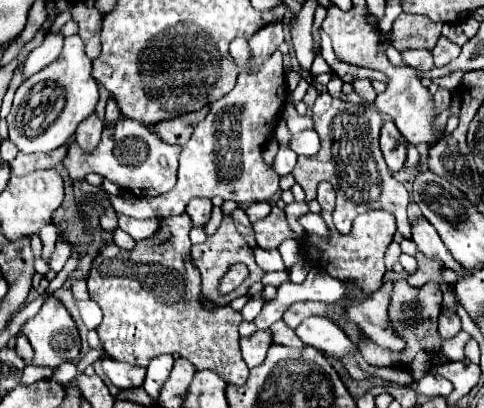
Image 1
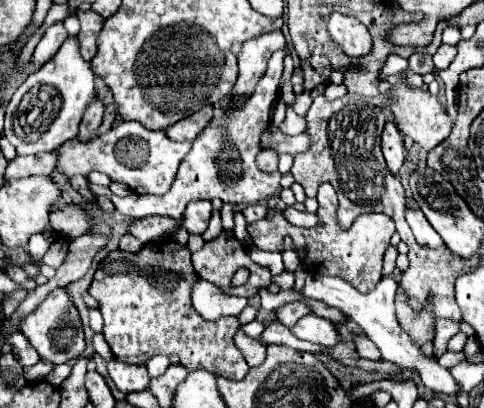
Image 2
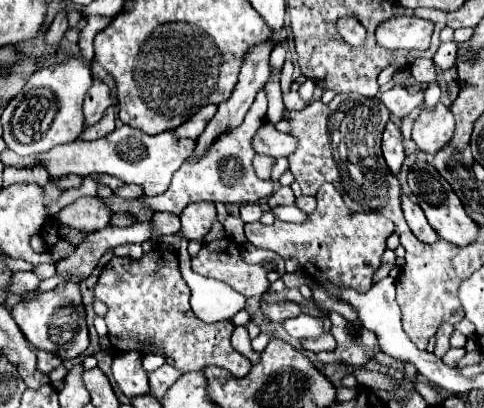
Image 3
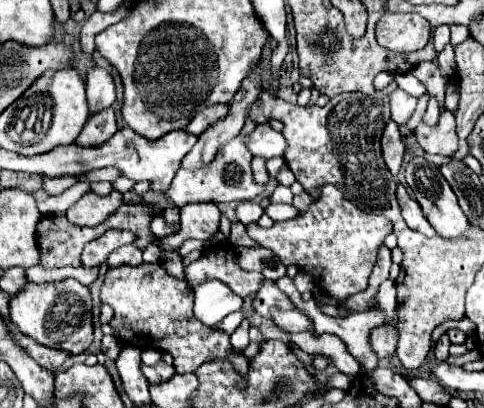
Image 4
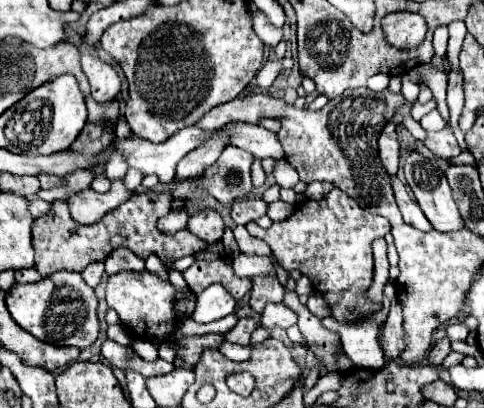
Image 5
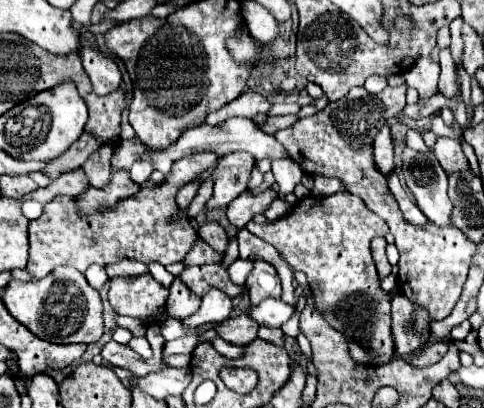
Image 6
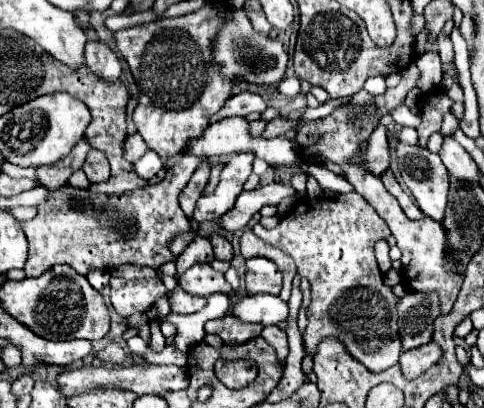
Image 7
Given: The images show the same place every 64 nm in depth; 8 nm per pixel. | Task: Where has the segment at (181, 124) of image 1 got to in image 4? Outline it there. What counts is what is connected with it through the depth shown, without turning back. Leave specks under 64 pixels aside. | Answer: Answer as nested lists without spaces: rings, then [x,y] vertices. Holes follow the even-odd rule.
[[[216,104],[210,108],[204,108],[190,124],[188,124],[188,132],[194,136],[200,136],[200,132],[204,132],[208,126],[212,126],[216,120],[222,120],[224,116],[228,116],[228,104]]]

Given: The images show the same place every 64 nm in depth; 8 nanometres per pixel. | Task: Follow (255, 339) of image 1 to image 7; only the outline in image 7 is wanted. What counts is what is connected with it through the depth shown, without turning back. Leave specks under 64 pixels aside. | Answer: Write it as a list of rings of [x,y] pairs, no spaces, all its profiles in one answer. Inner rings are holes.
[[[226,314],[224,318],[220,320],[210,320],[204,330],[208,334],[218,334],[222,338],[224,344],[230,344],[230,346],[236,346],[236,344],[244,344],[252,338],[258,338],[260,332],[262,332],[262,324],[246,324],[246,322],[240,322],[238,318],[234,318],[232,314]]]

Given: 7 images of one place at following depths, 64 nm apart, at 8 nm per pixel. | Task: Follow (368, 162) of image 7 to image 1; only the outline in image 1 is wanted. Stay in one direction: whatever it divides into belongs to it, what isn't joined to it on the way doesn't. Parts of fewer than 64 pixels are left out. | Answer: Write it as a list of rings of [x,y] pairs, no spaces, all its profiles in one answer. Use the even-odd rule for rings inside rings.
[[[392,120],[384,122],[384,126],[382,126],[380,148],[382,148],[384,160],[390,168],[390,172],[398,172],[406,162],[406,140],[398,132],[396,124],[392,124]]]

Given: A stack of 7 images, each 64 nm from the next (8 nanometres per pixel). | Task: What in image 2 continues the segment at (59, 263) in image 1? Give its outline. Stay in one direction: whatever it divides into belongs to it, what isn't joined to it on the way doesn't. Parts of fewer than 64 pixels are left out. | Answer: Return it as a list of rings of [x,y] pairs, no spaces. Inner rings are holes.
[[[59,237],[51,245],[49,251],[43,257],[42,262],[54,269],[58,269],[68,254],[68,246],[70,245],[70,242],[70,238]]]

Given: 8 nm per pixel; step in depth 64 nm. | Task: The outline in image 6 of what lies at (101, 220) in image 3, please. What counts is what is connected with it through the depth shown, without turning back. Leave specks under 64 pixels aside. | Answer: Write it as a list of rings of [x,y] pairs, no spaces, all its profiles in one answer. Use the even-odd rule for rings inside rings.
[[[112,170],[112,178],[104,188],[90,186],[84,194],[80,194],[80,210],[84,214],[90,214],[98,204],[116,204],[118,200],[136,194],[138,188],[140,184],[130,178],[128,170]]]

